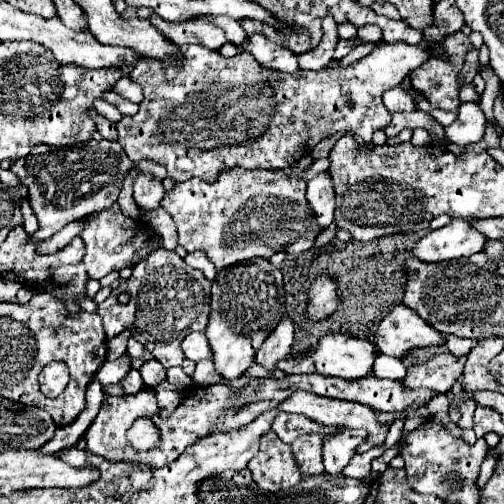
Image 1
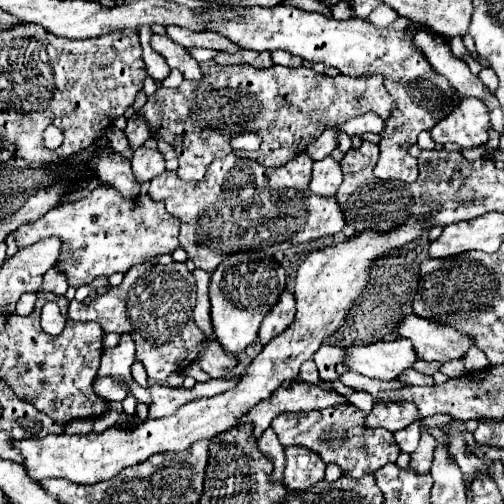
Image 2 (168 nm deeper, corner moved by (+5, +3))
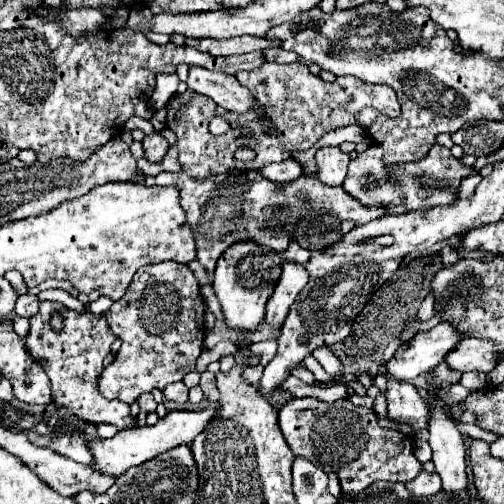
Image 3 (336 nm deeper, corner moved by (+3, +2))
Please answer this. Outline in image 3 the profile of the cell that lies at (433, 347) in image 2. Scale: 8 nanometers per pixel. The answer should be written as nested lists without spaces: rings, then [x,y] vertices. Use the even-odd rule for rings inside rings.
[[[462,337],[458,347],[448,353],[446,363],[460,371],[480,371],[480,373],[490,373],[496,363],[498,363],[498,351],[494,349],[494,341],[490,339],[476,339],[476,337]]]

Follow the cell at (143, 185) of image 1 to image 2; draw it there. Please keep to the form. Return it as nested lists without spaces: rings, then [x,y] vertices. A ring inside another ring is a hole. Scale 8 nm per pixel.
[[[146,146],[138,148],[132,156],[132,172],[138,184],[150,182],[152,178],[160,176],[164,172],[164,158],[158,150],[150,150]]]

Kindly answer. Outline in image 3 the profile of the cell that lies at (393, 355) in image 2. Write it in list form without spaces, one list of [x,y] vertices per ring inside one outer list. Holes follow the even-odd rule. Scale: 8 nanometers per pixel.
[[[440,321],[434,329],[418,333],[408,347],[400,347],[384,369],[388,377],[398,377],[398,381],[414,381],[418,375],[424,375],[442,363],[462,337],[464,335],[454,325]]]

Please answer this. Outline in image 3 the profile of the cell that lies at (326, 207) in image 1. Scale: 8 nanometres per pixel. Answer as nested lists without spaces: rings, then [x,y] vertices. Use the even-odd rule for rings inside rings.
[[[320,147],[316,151],[316,165],[318,165],[318,179],[326,185],[342,185],[346,179],[350,157],[340,151],[340,147]]]

